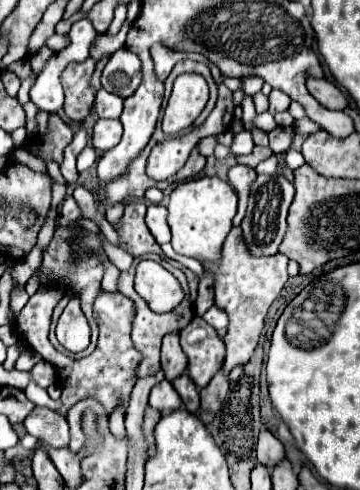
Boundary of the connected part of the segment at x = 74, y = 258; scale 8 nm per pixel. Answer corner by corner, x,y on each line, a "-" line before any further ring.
68,197
60,207
60,225
56,227
52,243
44,251
40,269
42,269
42,283
58,283
58,287
64,285
64,287
72,289
80,297
82,311
84,311
88,323
92,327
92,343
90,343
90,347
77,354
69,352
69,356
74,359
81,359
90,355
94,351
96,339
98,339
98,323
94,319
93,304
94,299
100,293
100,281
102,281
102,275
104,275
104,267
102,267
100,259
94,253
100,251
100,249
102,249
100,227
94,221
82,219
76,201
72,197

